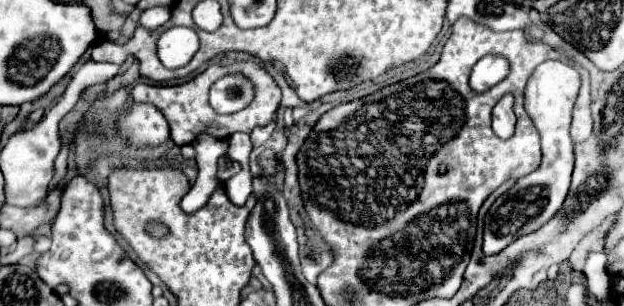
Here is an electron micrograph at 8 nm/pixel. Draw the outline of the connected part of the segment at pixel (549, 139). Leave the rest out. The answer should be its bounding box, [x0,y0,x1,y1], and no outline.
[483,61,581,255]

